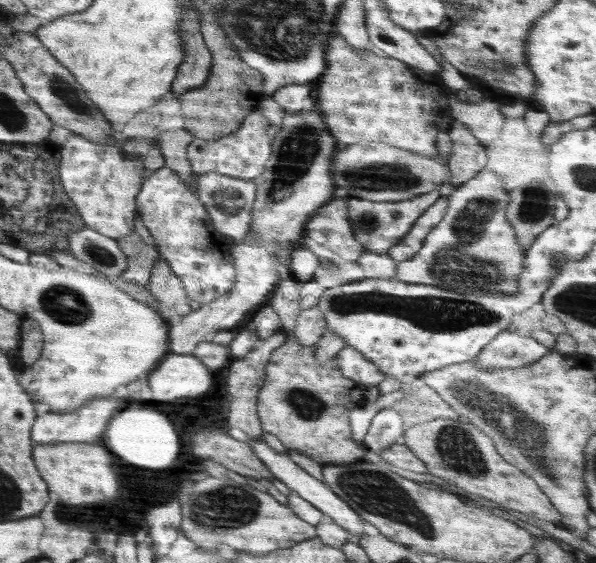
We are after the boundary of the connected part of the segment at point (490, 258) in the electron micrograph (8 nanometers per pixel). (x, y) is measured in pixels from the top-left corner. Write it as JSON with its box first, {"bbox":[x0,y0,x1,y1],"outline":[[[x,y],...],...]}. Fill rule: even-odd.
{"bbox":[394,166,526,293],"outline":[[[485,166],[471,180],[459,185],[449,197],[449,205],[443,219],[433,227],[425,238],[423,248],[411,258],[397,264],[394,278],[408,284],[432,285],[447,291],[465,293],[507,293],[518,292],[519,273],[523,269],[526,248],[517,244],[513,226],[505,218],[505,207],[509,203],[509,190],[503,190],[501,178]]]}

